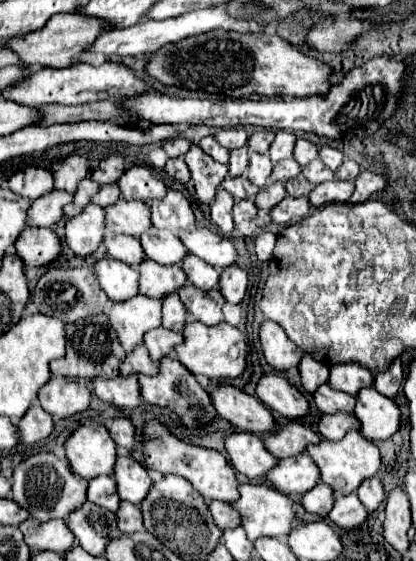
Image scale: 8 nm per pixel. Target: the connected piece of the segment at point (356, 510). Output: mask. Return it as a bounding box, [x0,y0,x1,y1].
[329,493,367,527]

